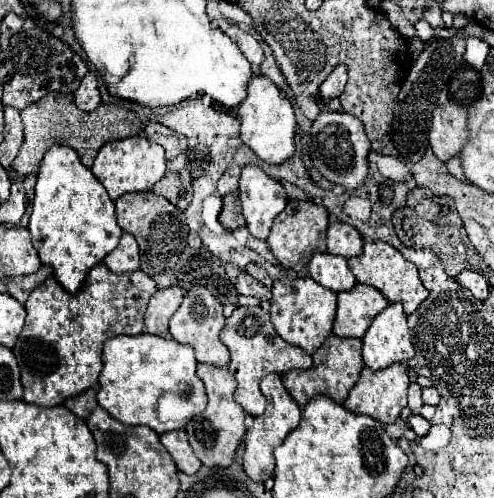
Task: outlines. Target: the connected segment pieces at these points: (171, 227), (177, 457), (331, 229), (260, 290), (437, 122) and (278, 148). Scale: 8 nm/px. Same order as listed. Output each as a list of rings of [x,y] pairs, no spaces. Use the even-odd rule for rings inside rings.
[[[134,192],[120,196],[116,200],[116,218],[120,228],[136,238],[140,246],[140,270],[148,276],[170,270],[178,262],[180,252],[186,248],[188,224],[184,212],[154,192]]]
[[[176,430],[176,432],[166,432],[160,436],[160,442],[164,444],[164,448],[168,450],[168,454],[174,458],[176,466],[180,472],[184,474],[196,474],[198,468],[202,466],[200,460],[194,456],[186,432],[184,430]]]
[[[332,220],[328,226],[328,252],[344,258],[354,258],[362,254],[364,240],[356,228],[340,220]]]
[[[240,272],[238,280],[236,280],[236,292],[238,294],[244,294],[244,296],[254,296],[258,300],[268,300],[272,302],[272,292],[262,284],[258,282],[256,278],[252,278],[248,272]]]
[[[458,104],[438,106],[434,110],[430,128],[430,148],[434,150],[434,154],[442,162],[448,162],[454,156],[460,156],[464,142],[468,142],[466,108]]]
[[[256,74],[248,80],[248,96],[238,106],[240,116],[240,138],[246,146],[252,148],[252,152],[268,162],[268,164],[282,164],[294,154],[294,130],[296,130],[296,118],[290,100],[272,84],[268,76]]]

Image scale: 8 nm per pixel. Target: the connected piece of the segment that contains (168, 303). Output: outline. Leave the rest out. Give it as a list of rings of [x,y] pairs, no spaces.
[[[170,286],[170,288],[158,290],[150,298],[150,302],[148,302],[146,332],[154,334],[154,336],[166,336],[166,338],[170,338],[168,322],[170,322],[172,314],[180,308],[182,298],[184,298],[184,292],[178,286]]]

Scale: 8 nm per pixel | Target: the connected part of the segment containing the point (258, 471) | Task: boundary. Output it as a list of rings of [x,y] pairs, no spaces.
[[[278,374],[264,376],[262,382],[260,382],[260,388],[262,388],[262,394],[266,396],[266,400],[268,400],[268,408],[266,408],[266,412],[262,416],[254,418],[254,426],[246,432],[246,438],[244,438],[244,446],[246,446],[246,452],[244,452],[244,472],[254,482],[264,482],[264,480],[268,480],[272,476],[272,472],[274,472],[274,454],[272,454],[274,448],[300,422],[300,408],[292,400],[292,396],[286,392],[286,388],[282,386],[282,380],[280,380]]]

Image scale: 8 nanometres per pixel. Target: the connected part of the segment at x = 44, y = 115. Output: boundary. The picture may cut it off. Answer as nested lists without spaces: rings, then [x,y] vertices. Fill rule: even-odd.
[[[46,94],[40,102],[34,102],[32,106],[22,110],[22,122],[24,122],[24,142],[16,160],[12,162],[12,168],[24,176],[38,172],[40,160],[54,144],[60,144],[60,146],[64,144],[76,150],[82,164],[90,168],[98,150],[106,142],[138,136],[142,128],[142,122],[136,116],[136,112],[130,112],[116,104],[100,104],[94,112],[82,112],[76,108],[72,94]]]

